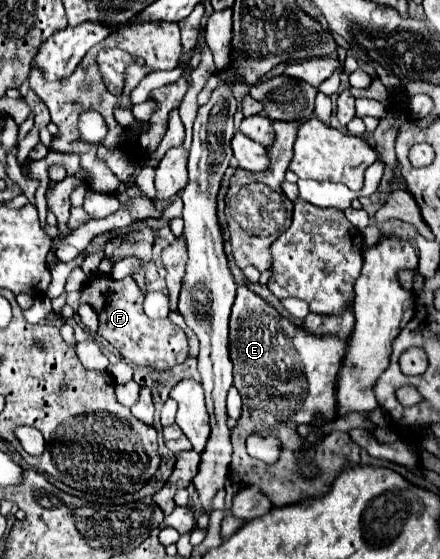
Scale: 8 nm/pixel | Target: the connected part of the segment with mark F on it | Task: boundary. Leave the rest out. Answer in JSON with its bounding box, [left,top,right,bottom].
[81,276,187,370]

